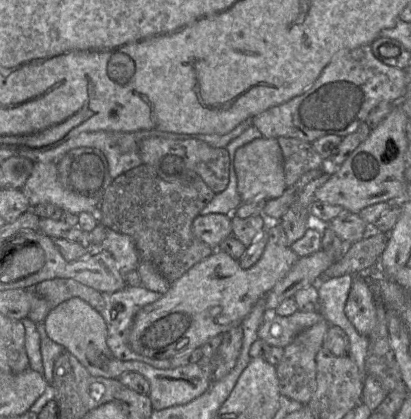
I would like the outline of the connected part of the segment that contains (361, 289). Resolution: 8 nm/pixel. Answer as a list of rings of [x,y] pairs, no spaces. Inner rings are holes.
[[[356,274],[345,304],[345,314],[355,329],[369,337],[376,325],[377,301],[365,274]]]

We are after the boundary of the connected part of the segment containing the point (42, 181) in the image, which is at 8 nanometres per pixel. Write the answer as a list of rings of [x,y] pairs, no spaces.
[[[56,162],[34,164],[21,191],[28,199],[31,209],[43,203],[51,203],[63,212],[77,215],[90,212],[98,215],[99,206],[96,206],[93,199],[78,196],[61,185]]]

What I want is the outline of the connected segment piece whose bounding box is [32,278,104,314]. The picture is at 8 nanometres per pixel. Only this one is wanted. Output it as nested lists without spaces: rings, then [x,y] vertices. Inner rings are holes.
[[[55,278],[43,281],[32,289],[38,296],[44,298],[50,309],[71,298],[81,298],[91,305],[100,314],[104,309],[104,300],[100,292],[88,287],[74,279]]]

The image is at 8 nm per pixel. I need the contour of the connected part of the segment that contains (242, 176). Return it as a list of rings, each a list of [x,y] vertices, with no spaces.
[[[257,138],[240,147],[234,158],[237,176],[237,189],[242,202],[265,198],[267,200],[280,197],[286,190],[283,167],[283,154],[277,138]]]

